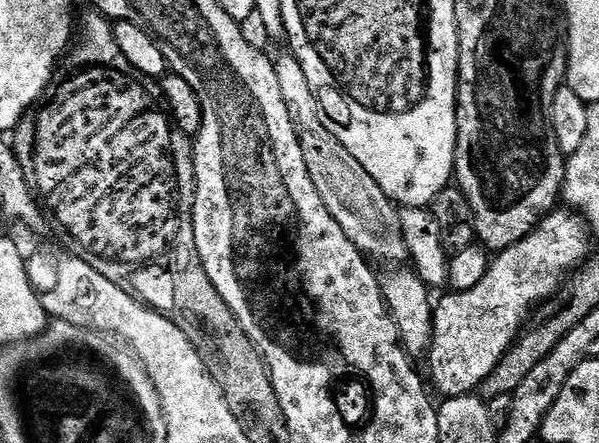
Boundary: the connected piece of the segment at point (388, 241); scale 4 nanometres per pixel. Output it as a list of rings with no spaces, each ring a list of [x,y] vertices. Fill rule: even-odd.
[[[285,52],[281,59],[276,59],[275,65],[283,100],[297,126],[297,139],[303,148],[303,160],[307,160],[307,172],[311,172],[311,184],[315,184],[315,192],[319,192],[327,212],[331,212],[339,228],[366,259],[374,263],[408,263],[410,256],[404,236],[401,235],[398,207],[365,171],[363,164],[359,164],[359,160],[355,160],[355,156],[351,156],[351,152],[343,148],[343,144],[339,144],[339,140],[335,140],[335,136],[331,136],[327,128],[323,128],[311,84],[307,84],[307,76],[292,53]]]

